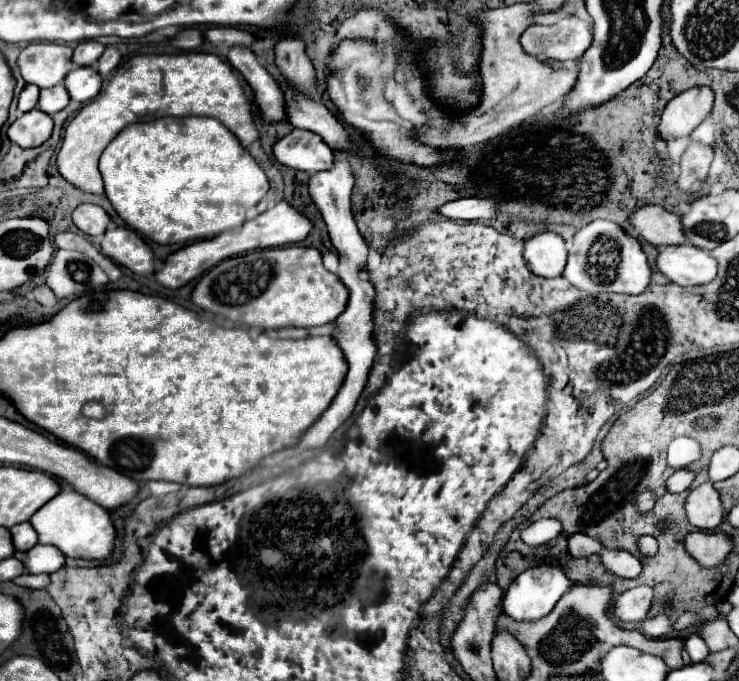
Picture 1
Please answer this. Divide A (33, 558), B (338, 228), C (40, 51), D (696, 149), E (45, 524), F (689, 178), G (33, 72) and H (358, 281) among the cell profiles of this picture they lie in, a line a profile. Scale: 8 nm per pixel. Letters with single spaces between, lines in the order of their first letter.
A
B H
C G
D F
E

